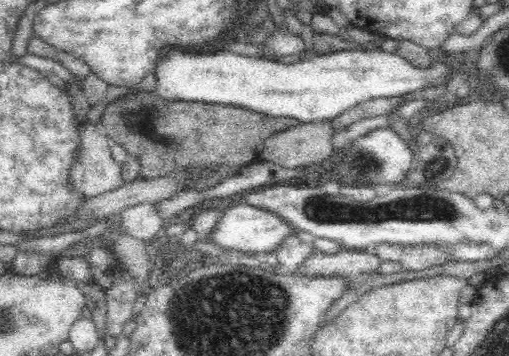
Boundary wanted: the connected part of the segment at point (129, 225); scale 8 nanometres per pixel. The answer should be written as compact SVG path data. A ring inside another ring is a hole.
M143 202L129 206L120 212L120 217L125 232L142 241L161 237L165 230L163 218L156 212L154 203Z

